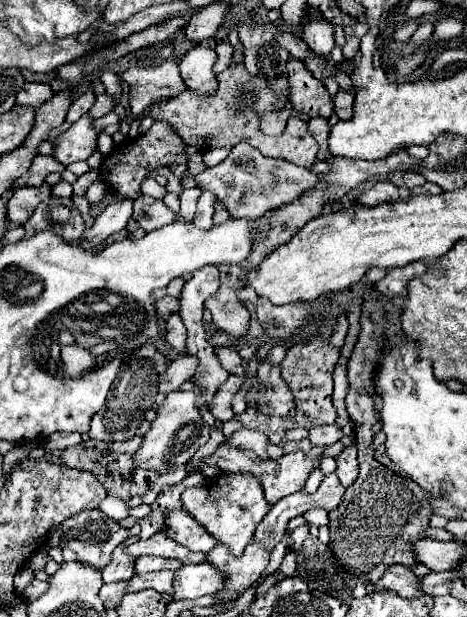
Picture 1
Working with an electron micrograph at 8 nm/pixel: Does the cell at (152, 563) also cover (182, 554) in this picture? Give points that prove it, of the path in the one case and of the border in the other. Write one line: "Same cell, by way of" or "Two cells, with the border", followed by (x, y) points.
Two cells, with the border (135, 559), (144, 555), (162, 556), (163, 558), (179, 560), (179, 562), (182, 562), (182, 565)

